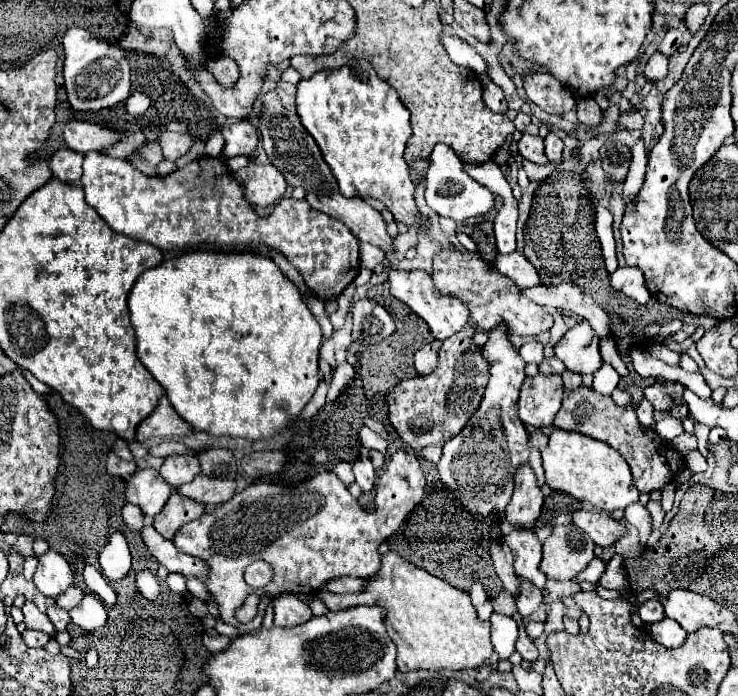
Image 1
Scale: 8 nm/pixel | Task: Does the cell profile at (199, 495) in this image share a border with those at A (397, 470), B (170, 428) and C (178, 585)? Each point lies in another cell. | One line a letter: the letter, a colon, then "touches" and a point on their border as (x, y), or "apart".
A: touches (226, 501)
B: apart
C: apart

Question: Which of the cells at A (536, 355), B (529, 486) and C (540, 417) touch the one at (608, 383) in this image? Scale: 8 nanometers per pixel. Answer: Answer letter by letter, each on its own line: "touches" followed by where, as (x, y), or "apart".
A: apart
B: apart
C: apart

